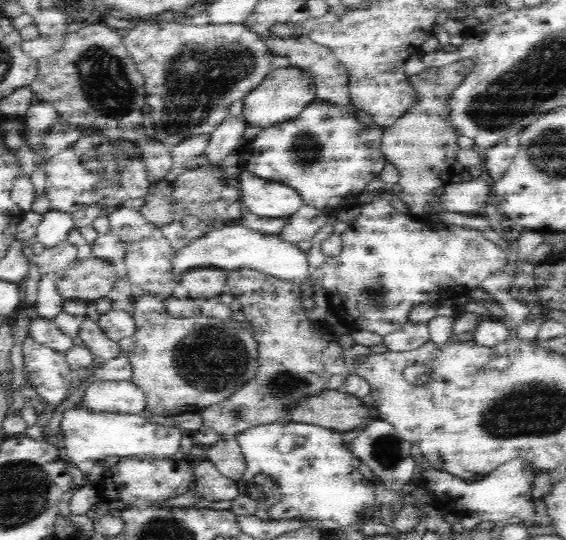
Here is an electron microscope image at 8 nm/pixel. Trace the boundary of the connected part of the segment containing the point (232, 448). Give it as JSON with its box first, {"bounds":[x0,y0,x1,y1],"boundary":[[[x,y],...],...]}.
{"bounds":[207,439,245,482],"boundary":[[[220,439],[207,450],[209,461],[226,478],[236,482],[245,472],[245,458],[237,439]]]}

